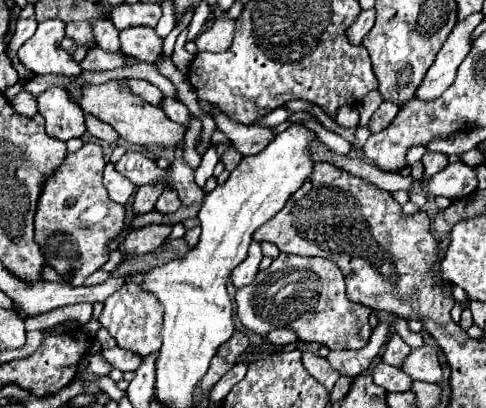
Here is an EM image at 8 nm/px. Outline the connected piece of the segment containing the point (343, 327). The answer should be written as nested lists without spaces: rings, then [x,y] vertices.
[[[279,254],[267,270],[257,272],[251,284],[237,288],[235,302],[241,324],[263,338],[271,330],[291,328],[299,340],[319,342],[329,350],[361,350],[371,336],[367,306],[347,300],[341,270],[325,258]]]

